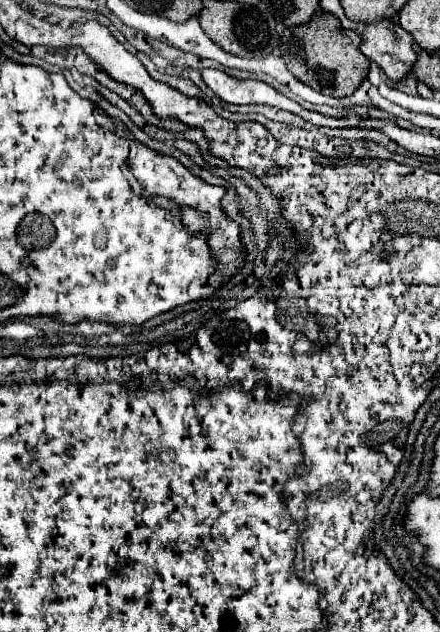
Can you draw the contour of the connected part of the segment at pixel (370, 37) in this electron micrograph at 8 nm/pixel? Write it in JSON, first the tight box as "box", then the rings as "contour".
{"box":[361,19,417,81],"contour":[[[381,19],[365,25],[361,37],[361,53],[375,61],[389,79],[399,81],[407,75],[417,55],[413,37],[395,19]]]}

